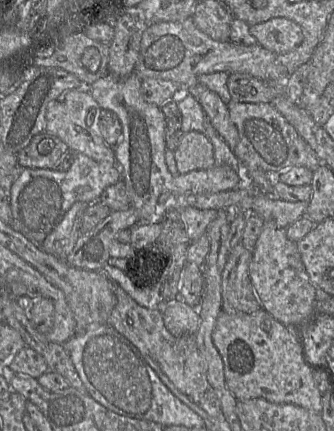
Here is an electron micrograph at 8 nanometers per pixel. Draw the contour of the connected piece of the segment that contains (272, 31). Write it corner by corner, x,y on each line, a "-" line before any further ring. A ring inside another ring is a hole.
284,17
251,25
249,31
259,45
277,55
292,51
303,41
300,25

